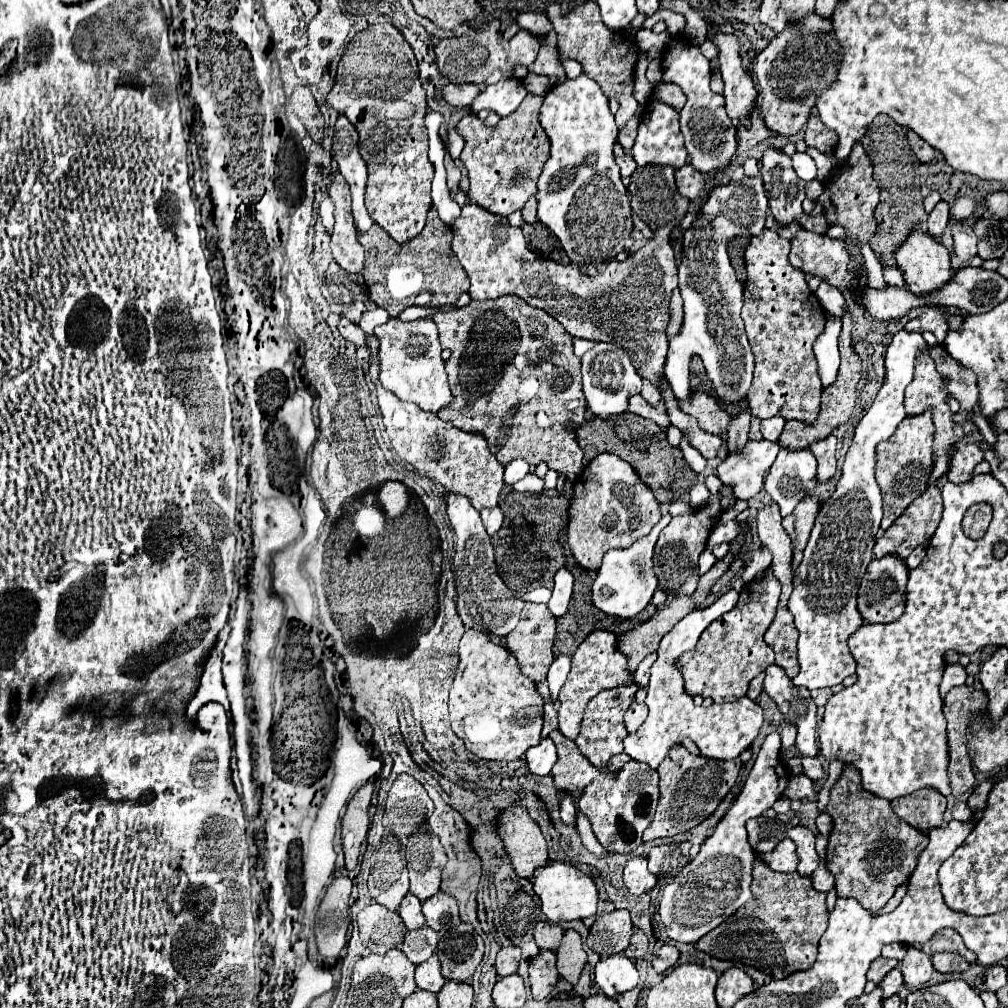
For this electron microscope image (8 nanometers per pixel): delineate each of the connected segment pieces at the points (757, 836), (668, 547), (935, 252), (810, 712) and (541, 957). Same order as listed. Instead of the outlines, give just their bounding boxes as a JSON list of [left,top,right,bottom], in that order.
[[746,818,786,854],[654,474,722,598],[896,228,952,296],[764,664,820,762],[530,950,560,1000]]

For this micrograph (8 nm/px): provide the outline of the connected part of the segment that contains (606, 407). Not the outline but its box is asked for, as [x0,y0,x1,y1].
[582,342,642,418]

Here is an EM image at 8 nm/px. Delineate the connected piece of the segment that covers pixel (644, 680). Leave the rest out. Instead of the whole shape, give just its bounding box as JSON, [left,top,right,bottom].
[634,653,657,687]

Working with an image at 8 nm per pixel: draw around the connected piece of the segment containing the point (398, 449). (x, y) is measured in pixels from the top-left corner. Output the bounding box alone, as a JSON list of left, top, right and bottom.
[368,338,504,512]

